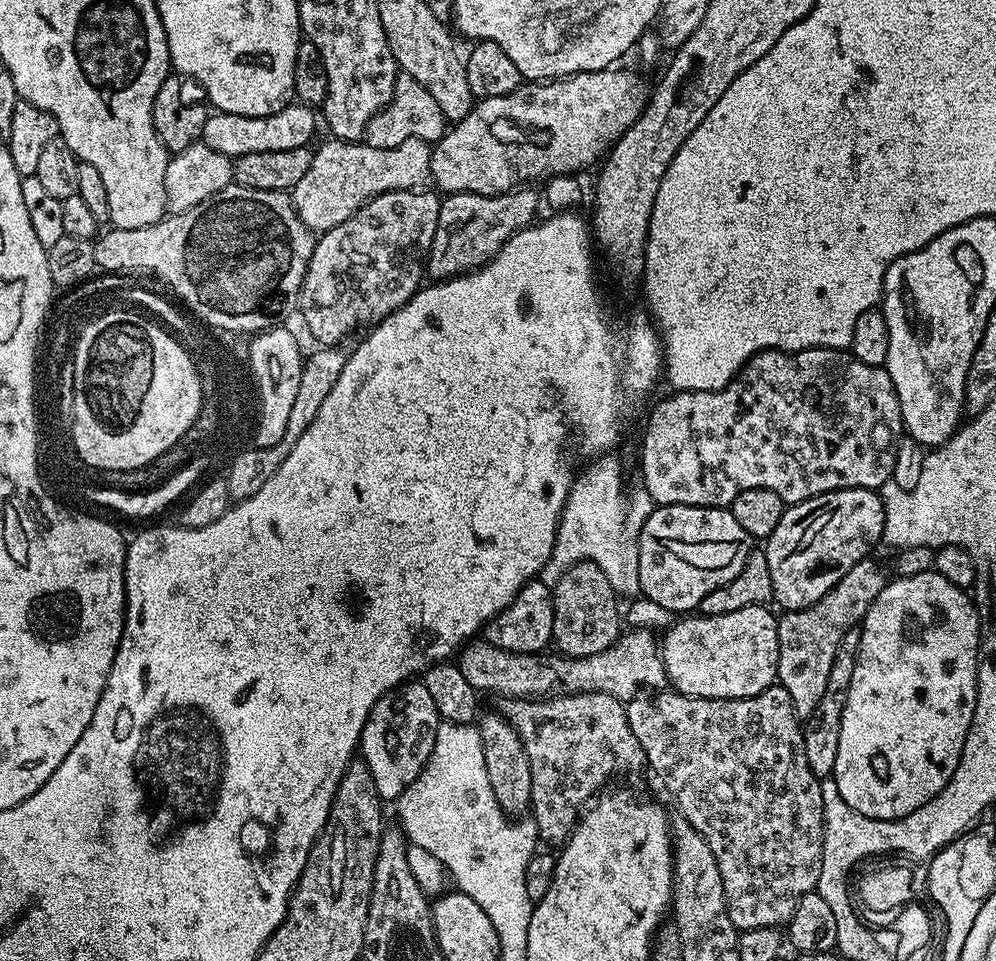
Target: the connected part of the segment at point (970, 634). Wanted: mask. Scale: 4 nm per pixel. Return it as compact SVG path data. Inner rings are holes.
M923 572L913 576L889 579L888 585L874 598L860 628L860 649L856 655L854 674L850 678L850 690L846 694L846 706L842 710L842 734L838 734L838 758L834 761L831 779L836 781L838 794L858 814L875 820L897 820L930 802L950 782L954 770L960 764L960 755L970 730L970 722L976 709L976 653L980 651L980 619L973 597L965 589L946 582L937 572Z

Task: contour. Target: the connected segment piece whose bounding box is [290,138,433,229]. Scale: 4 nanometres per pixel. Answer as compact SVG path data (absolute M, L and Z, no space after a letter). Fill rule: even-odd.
M328 138L319 149L313 151L310 170L302 182L290 190L292 205L298 210L317 208L324 212L325 229L338 226L341 217L336 216L339 208L344 216L352 216L364 204L387 192L411 192L429 183L432 175L433 145L427 140L410 138L402 146L375 148L366 142L353 142Z

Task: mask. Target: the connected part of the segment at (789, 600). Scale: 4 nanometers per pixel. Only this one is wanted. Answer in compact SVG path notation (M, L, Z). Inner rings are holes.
M843 488L842 490L834 490L826 494L818 494L809 500L803 500L797 504L785 507L782 514L782 522L778 522L778 526L774 526L774 534L770 534L766 543L763 545L762 551L766 554L766 562L770 562L770 582L774 582L774 590L772 591L775 603L781 604L781 609L795 610L798 608L808 608L814 602L818 602L818 598L822 598L829 590L838 582L838 578L842 578L842 574L846 574L850 570L850 566L854 566L860 560L865 559L869 555L868 552L877 543L881 543L884 535L884 500L880 497L879 491L871 488Z

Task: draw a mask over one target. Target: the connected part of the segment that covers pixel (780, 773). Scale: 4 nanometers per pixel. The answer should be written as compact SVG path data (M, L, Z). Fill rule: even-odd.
M773 686L762 690L762 694L742 698L741 700L715 700L701 696L683 696L675 690L660 690L655 694L638 694L627 701L630 730L634 730L634 738L644 751L647 767L653 768L660 775L662 783L668 787L670 795L676 799L679 815L683 816L710 846L714 853L714 862L718 862L718 870L722 874L722 886L728 903L730 922L734 922L737 930L746 928L780 928L792 919L794 910L798 910L798 902L806 894L816 891L816 883L822 870L822 853L824 853L824 803L820 789L821 777L813 774L806 762L806 746L804 745L804 729L801 717L794 710L794 702L790 702L790 694L785 688Z

